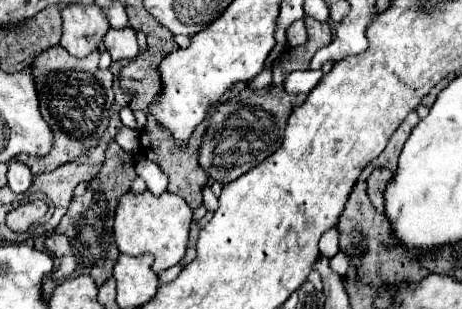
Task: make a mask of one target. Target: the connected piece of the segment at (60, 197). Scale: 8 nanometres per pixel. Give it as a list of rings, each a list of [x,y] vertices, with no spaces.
[[[115,81],[115,87],[113,87],[113,89],[117,89],[117,91],[115,91],[115,101],[113,101],[113,105],[111,105],[111,121],[109,121],[107,131],[105,131],[103,137],[99,139],[99,145],[97,145],[95,149],[91,149],[91,151],[85,151],[83,155],[79,155],[79,157],[73,159],[71,163],[65,163],[65,165],[61,165],[59,169],[53,169],[51,173],[43,173],[43,175],[33,177],[33,183],[35,183],[35,187],[39,189],[39,193],[45,193],[45,195],[51,199],[51,203],[55,205],[55,212],[52,218],[46,224],[39,226],[36,231],[53,231],[60,223],[61,217],[65,215],[69,203],[71,203],[75,185],[81,183],[81,181],[91,181],[91,179],[95,177],[95,173],[99,173],[99,167],[103,165],[103,153],[105,153],[105,149],[107,149],[107,143],[117,135],[117,131],[119,131],[121,125],[123,125],[121,119],[119,119],[119,109],[125,107],[125,105],[129,105],[129,97],[127,97],[127,93],[119,87],[117,81]]]

